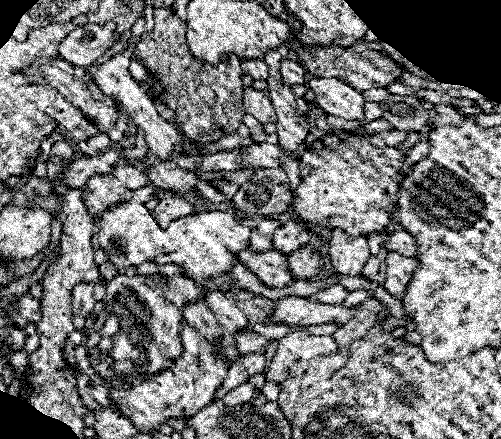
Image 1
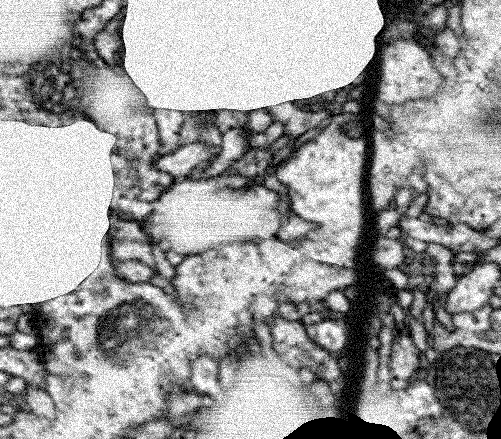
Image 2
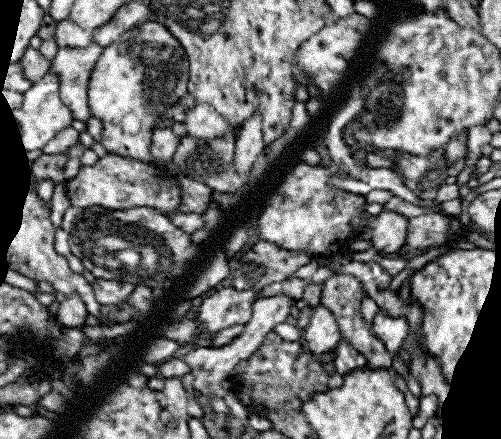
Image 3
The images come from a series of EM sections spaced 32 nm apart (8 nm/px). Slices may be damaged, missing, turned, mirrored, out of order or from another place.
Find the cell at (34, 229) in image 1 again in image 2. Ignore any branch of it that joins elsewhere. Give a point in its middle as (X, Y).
(403, 70)

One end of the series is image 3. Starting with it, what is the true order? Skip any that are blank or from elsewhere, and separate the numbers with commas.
3, 2, 1

